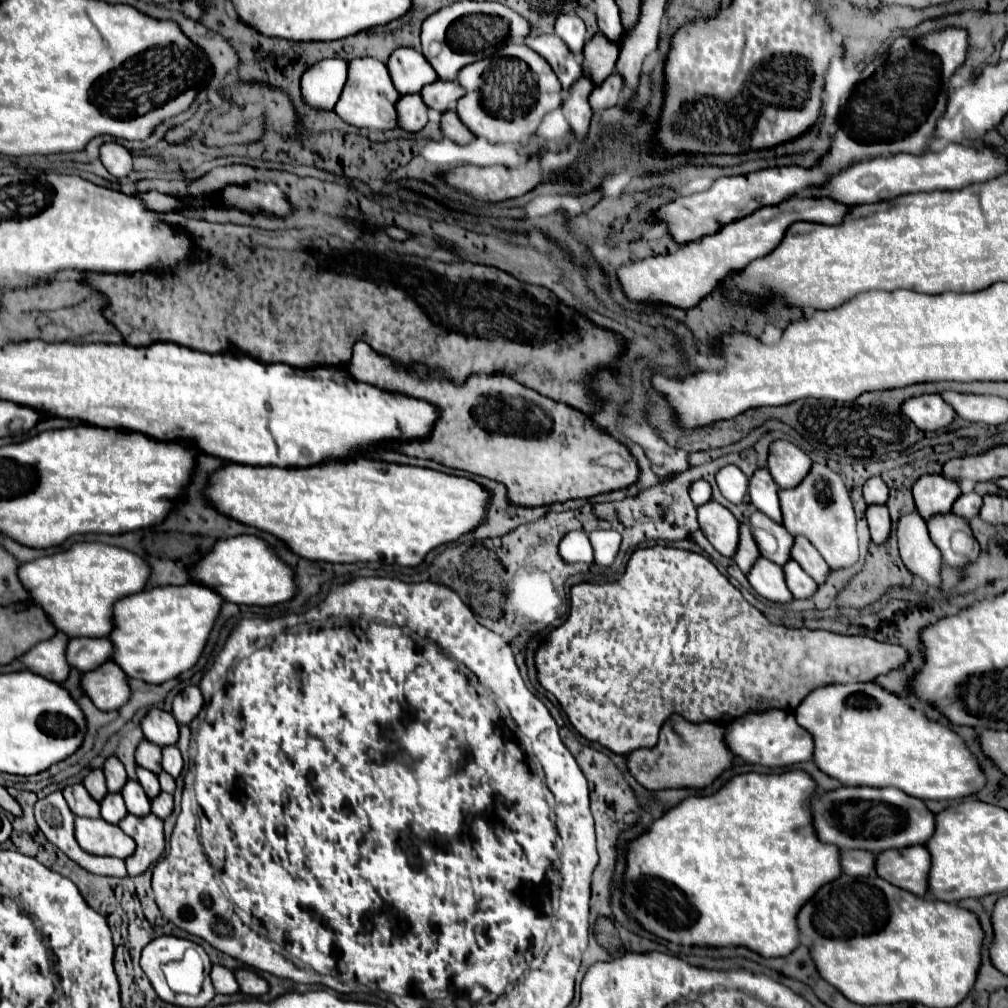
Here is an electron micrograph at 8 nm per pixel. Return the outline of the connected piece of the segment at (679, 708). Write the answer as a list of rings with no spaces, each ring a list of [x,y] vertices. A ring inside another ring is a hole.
[[[652,546],[652,548],[640,548],[632,554],[624,576],[618,582],[612,584],[578,584],[572,588],[570,594],[572,608],[566,618],[566,622],[560,628],[554,628],[546,640],[546,644],[536,652],[536,668],[538,668],[538,680],[540,684],[552,692],[562,708],[566,710],[572,726],[586,736],[588,740],[596,740],[602,746],[610,748],[616,754],[628,754],[636,748],[654,746],[658,740],[658,732],[662,724],[670,718],[670,714],[682,714],[686,720],[692,722],[716,722],[716,724],[728,724],[728,720],[736,720],[746,716],[746,712],[760,712],[760,710],[794,710],[804,696],[808,696],[814,688],[830,686],[830,684],[848,684],[848,682],[870,682],[882,674],[888,674],[896,668],[902,668],[910,654],[900,644],[888,644],[878,642],[868,636],[842,636],[832,634],[824,630],[796,630],[796,628],[784,628],[774,626],[762,612],[758,612],[752,604],[748,604],[740,590],[736,590],[726,576],[720,574],[720,570],[702,554],[668,548],[668,546]]]

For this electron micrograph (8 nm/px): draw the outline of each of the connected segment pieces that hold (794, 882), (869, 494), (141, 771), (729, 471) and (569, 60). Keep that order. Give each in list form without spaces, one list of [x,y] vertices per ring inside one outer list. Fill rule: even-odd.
[[[786,770],[782,774],[760,774],[760,772],[748,772],[734,776],[724,788],[720,788],[716,794],[710,796],[690,796],[682,800],[676,808],[668,810],[662,818],[658,818],[650,832],[640,836],[630,844],[628,850],[628,870],[624,874],[624,906],[626,910],[652,934],[666,938],[676,944],[684,946],[728,946],[728,944],[742,944],[758,954],[772,958],[772,956],[788,956],[794,948],[800,946],[800,932],[798,932],[798,908],[822,888],[822,884],[828,884],[830,880],[836,880],[842,874],[842,868],[838,868],[838,852],[840,848],[834,848],[832,844],[822,844],[818,836],[814,836],[814,826],[810,824],[810,802],[818,796],[822,796],[824,790],[818,786],[818,782],[804,770]]]
[[[874,476],[864,484],[864,500],[866,504],[886,504],[886,500],[890,498],[890,490],[886,488],[886,484]]]
[[[136,768],[136,774],[138,774],[138,782],[142,784],[146,796],[152,800],[152,796],[158,796],[160,792],[160,784],[158,784],[158,776],[154,776],[150,770],[146,768]]]
[[[724,466],[718,474],[716,474],[716,482],[718,488],[722,492],[722,496],[732,502],[732,504],[740,504],[746,496],[748,490],[748,478],[742,474],[740,468],[736,466]]]
[[[556,34],[528,36],[526,46],[548,60],[564,92],[568,92],[570,84],[574,84],[574,80],[578,80],[578,76],[582,74],[582,66],[576,62],[574,54],[566,48],[566,44]]]

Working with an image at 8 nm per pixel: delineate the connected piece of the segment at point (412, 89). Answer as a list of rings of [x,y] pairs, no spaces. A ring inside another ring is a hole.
[[[398,48],[388,60],[388,72],[400,94],[416,94],[422,86],[438,80],[434,68],[414,48]]]

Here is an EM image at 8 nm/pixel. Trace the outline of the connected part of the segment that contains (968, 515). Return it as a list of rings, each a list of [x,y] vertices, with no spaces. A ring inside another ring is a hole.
[[[968,492],[958,496],[958,500],[952,506],[952,512],[970,522],[974,516],[980,514],[980,508],[982,508],[982,496],[978,496],[976,492]]]

